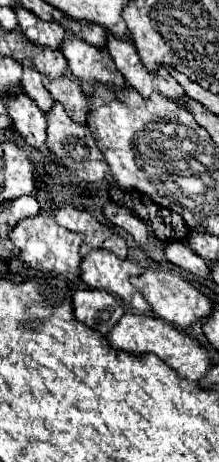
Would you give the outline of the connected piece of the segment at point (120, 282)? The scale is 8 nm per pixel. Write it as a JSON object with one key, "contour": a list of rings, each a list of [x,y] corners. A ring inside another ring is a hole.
{"contour":[[[92,249],[80,265],[80,279],[94,289],[110,291],[112,295],[118,295],[124,299],[124,303],[130,303],[134,295],[134,285],[128,281],[132,275],[140,275],[144,267],[128,261],[128,259],[116,259],[112,251],[104,249]]]}

